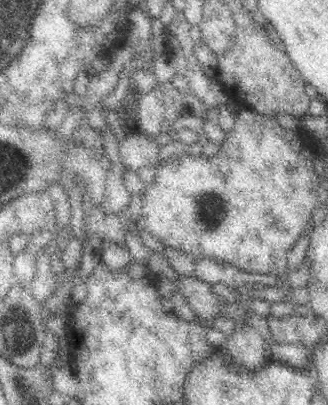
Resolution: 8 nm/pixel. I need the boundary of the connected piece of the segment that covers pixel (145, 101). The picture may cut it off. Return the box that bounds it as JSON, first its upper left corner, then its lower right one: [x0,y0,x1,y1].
[136,87,164,137]

